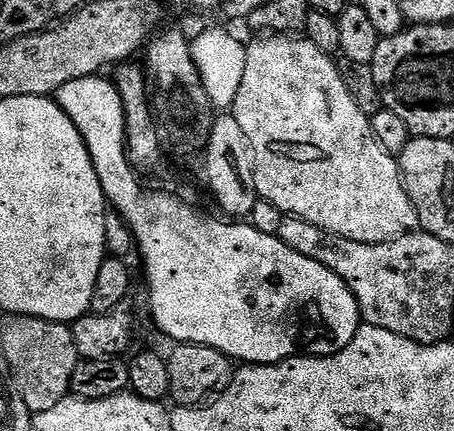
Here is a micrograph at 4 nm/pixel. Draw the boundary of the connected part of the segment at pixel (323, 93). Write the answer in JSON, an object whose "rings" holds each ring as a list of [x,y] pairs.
{"rings":[[[267,36],[264,42],[253,45],[247,51],[247,71],[241,82],[241,88],[235,97],[233,107],[234,116],[250,144],[255,149],[255,190],[262,201],[273,204],[277,209],[291,218],[301,218],[309,224],[317,224],[330,234],[341,236],[345,240],[353,240],[361,244],[381,244],[391,242],[403,234],[410,234],[419,230],[419,217],[415,206],[409,200],[407,189],[403,187],[403,173],[399,171],[396,155],[390,154],[377,140],[371,127],[371,118],[353,104],[353,96],[349,96],[349,88],[343,79],[343,70],[335,67],[336,59],[330,54],[321,52],[317,44],[313,44],[306,36]]]}

